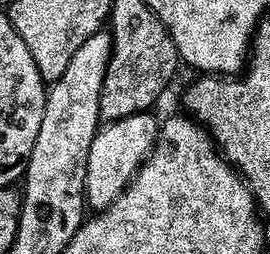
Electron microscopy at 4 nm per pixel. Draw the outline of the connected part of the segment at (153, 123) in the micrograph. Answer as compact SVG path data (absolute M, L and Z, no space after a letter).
M147 111L140 112L99 127L89 147L86 167L86 198L91 209L101 210L112 206L112 202L120 198L120 194L134 179L143 161L150 156L160 127L157 118L155 120L152 115Z

